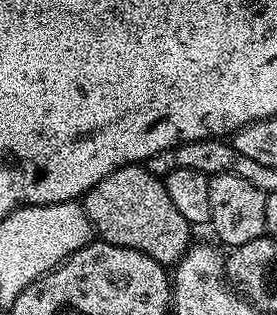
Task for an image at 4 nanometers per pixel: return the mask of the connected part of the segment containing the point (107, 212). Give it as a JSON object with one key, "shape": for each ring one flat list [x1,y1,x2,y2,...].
{"shape":[[145,164,121,165,114,169,85,193,80,204,93,232,101,240,140,249,167,267,177,263,191,244,190,222,176,211,172,199,168,199,165,180,152,175]]}

